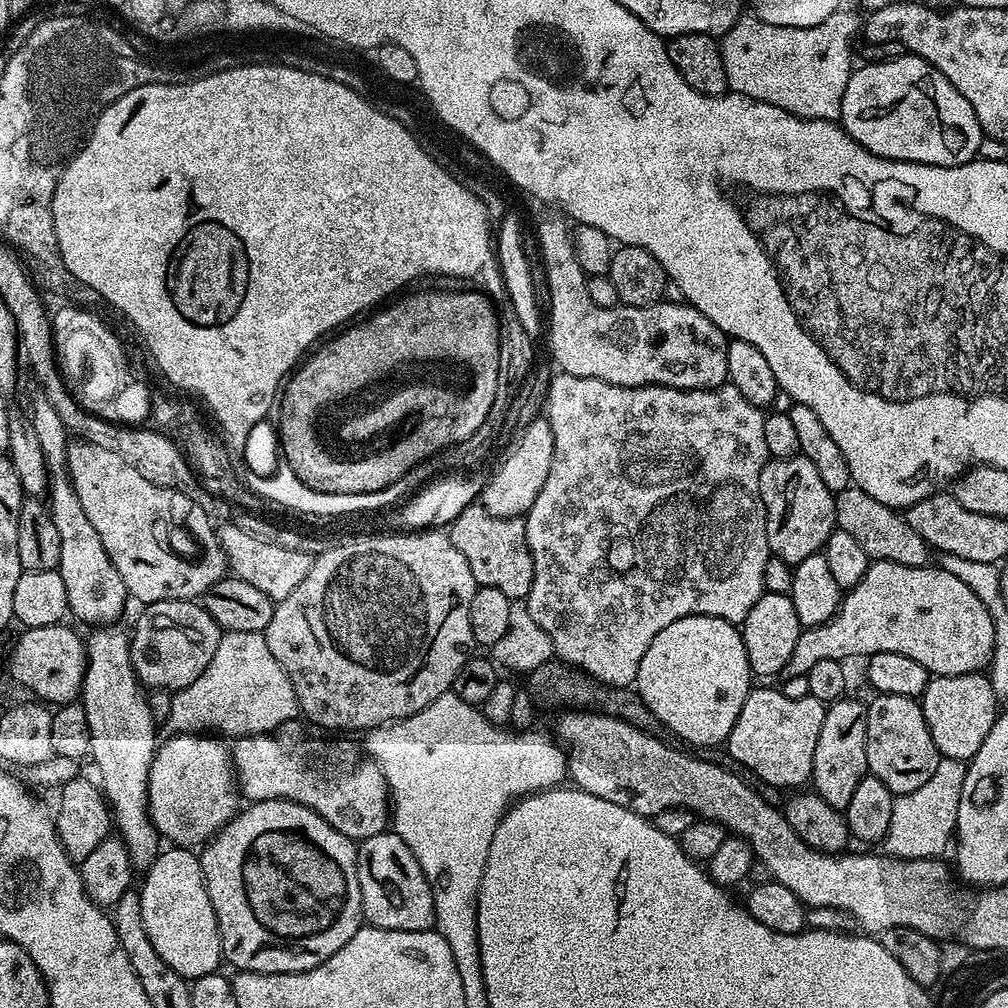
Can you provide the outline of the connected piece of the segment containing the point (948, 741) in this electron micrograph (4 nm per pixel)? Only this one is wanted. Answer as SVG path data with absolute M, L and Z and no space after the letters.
M971 672L957 676L932 676L922 697L922 707L926 726L930 730L930 738L934 738L934 746L938 746L941 757L946 760L967 762L974 754L978 754L978 746L986 742L986 734L990 734L994 726L998 715L998 697L984 672Z

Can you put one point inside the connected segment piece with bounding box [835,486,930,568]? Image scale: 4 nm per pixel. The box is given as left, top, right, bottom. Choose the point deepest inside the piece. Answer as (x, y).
(885, 534)

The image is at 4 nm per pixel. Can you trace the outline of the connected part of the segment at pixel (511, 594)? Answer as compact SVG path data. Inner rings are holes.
M472 503L447 525L446 534L458 546L462 558L470 565L481 588L497 588L508 600L527 601L534 582L534 558L526 542L526 526L521 517L498 518L484 508L483 503Z

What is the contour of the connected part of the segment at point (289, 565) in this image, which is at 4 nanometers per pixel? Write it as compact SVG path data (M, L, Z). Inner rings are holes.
M231 522L219 525L218 535L229 569L239 580L250 582L250 586L258 586L258 590L262 590L262 594L266 594L273 602L286 598L286 594L293 592L298 587L298 582L302 582L302 578L310 574L313 557L307 552L278 546L261 536L242 530L242 526L234 526Z

